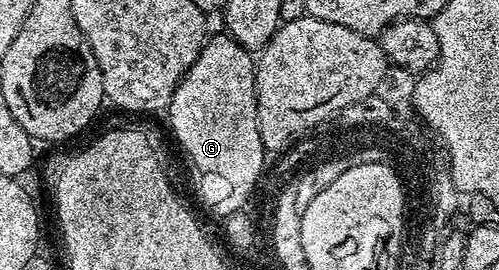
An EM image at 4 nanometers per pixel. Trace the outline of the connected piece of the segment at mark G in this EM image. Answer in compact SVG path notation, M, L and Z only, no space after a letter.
M211 37L198 54L192 68L188 68L188 72L172 92L168 115L170 114L170 130L182 149L181 157L194 162L194 178L198 178L198 190L202 190L202 199L206 206L214 206L218 214L226 214L226 210L234 210L234 206L238 206L238 202L246 198L250 186L254 186L254 178L258 178L258 162L268 159L268 151L258 150L258 145L263 141L257 128L255 55L233 38L221 37Z

